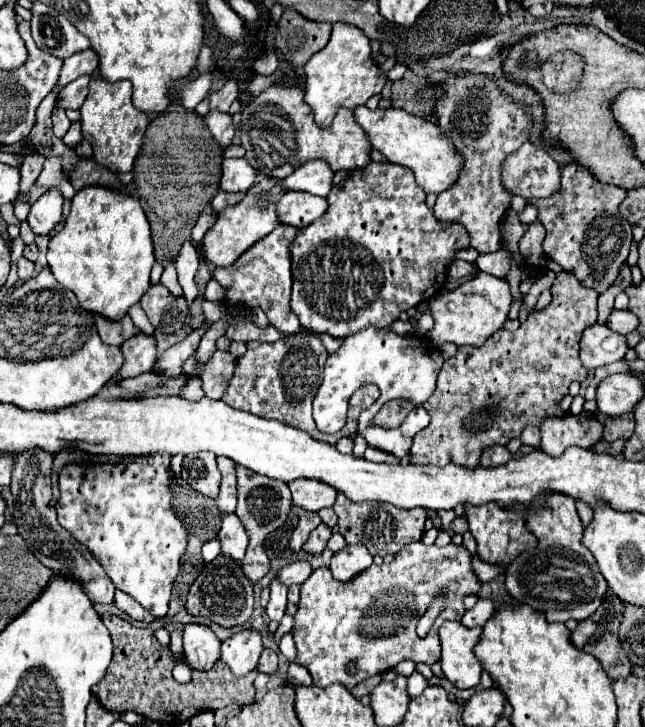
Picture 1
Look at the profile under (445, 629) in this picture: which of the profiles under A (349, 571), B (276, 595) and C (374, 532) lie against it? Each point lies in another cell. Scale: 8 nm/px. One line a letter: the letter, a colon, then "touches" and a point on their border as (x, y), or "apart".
A: apart
B: apart
C: apart

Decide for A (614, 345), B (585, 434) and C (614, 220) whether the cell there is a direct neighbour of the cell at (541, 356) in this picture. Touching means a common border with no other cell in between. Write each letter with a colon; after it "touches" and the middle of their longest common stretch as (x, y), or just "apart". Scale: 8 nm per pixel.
A: touches (578, 347)
B: touches (552, 417)
C: touches (580, 282)

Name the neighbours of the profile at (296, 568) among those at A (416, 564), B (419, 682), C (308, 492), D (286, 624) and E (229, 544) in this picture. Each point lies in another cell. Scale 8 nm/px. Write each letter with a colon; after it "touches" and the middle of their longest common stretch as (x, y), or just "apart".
A: touches (308, 578)
B: apart
C: apart
D: apart
E: apart

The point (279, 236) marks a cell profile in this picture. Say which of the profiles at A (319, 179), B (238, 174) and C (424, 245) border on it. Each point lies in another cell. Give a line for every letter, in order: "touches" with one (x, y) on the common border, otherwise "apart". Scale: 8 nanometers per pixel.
A: apart
B: apart
C: touches (291, 281)

